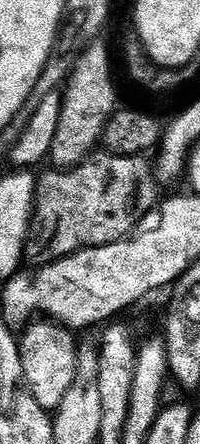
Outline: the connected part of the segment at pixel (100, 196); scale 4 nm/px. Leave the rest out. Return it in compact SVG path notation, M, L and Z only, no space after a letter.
M145 155L108 156L76 168L50 171L45 178L40 178L35 228L27 245L29 261L61 261L81 249L122 241L136 230L137 222L142 221L145 214L153 212L159 201L159 178L150 158Z

